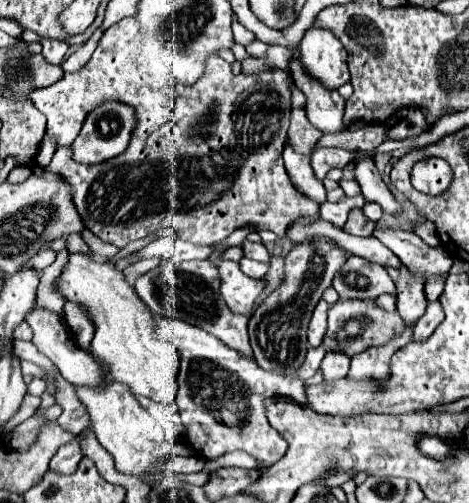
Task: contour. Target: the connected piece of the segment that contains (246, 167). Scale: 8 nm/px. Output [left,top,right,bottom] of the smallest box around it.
[31,18,319,248]

